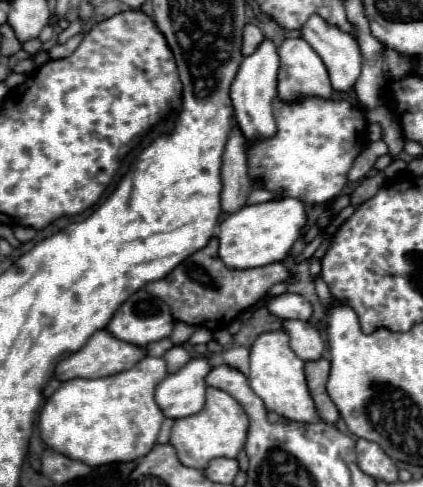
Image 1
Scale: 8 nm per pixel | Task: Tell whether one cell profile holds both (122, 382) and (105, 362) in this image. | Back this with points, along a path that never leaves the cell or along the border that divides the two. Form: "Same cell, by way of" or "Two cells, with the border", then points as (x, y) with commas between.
Two cells, with the border (62, 382), (76, 378), (99, 378), (116, 375), (117, 373), (132, 369), (147, 355)

